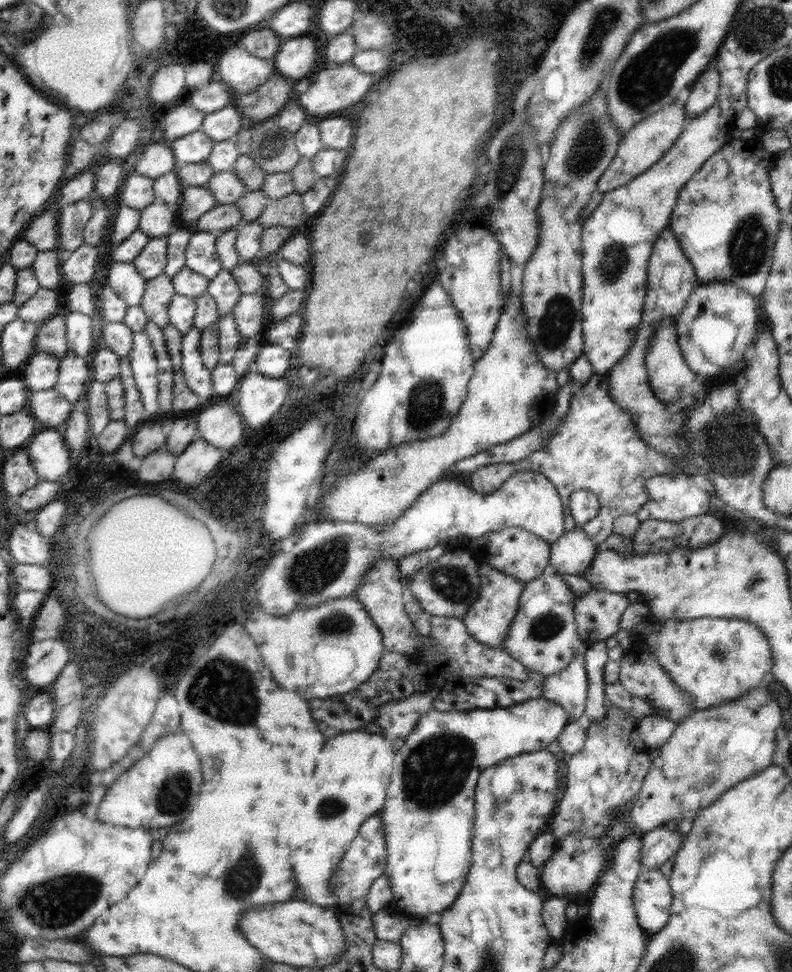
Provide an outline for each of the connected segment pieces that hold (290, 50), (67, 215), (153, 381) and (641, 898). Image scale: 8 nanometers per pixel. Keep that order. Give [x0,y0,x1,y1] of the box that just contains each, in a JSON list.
[[274,38,316,80],[57,197,94,254],[127,331,160,414],[633,867,673,935]]

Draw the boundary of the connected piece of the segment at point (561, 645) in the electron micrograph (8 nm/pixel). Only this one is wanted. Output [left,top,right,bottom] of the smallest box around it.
[502,567,586,677]

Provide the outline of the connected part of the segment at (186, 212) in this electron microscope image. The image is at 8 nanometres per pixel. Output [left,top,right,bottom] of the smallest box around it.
[177,186,218,227]

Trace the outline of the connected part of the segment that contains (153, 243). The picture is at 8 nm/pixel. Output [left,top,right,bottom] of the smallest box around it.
[133,223,180,281]

